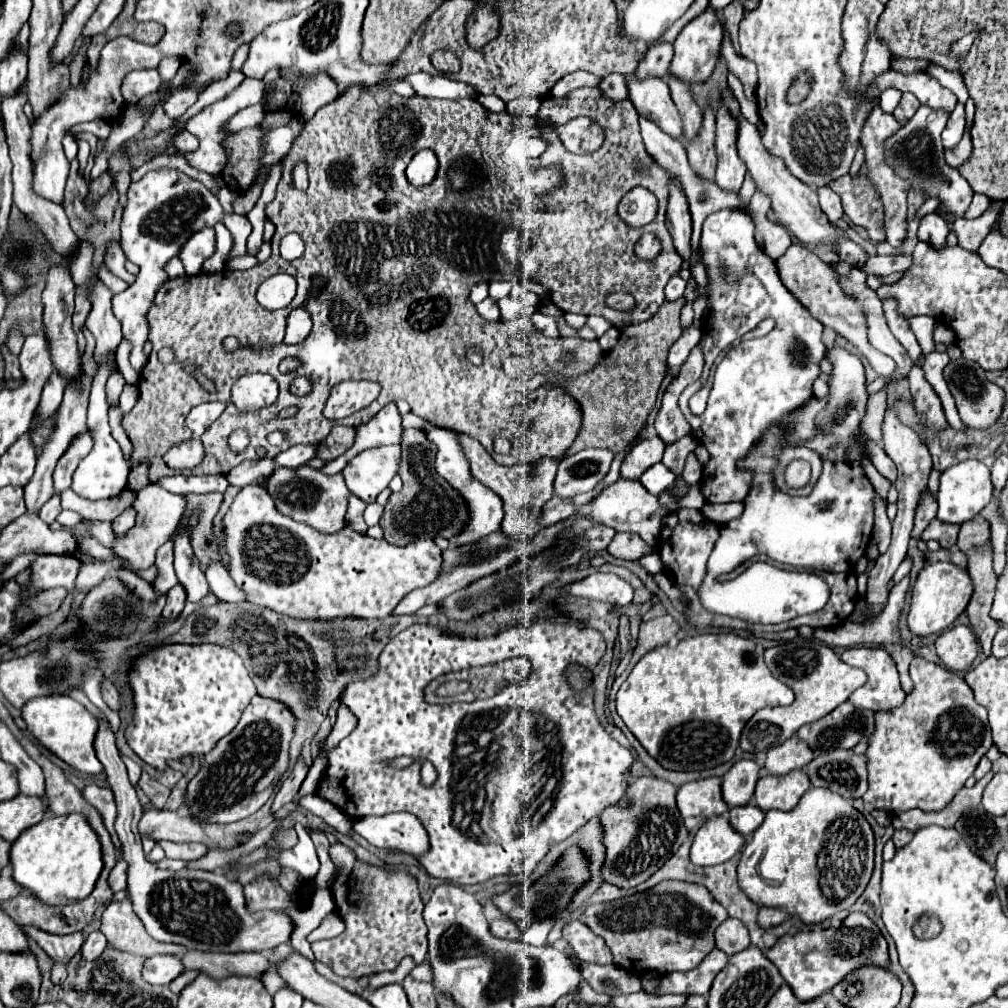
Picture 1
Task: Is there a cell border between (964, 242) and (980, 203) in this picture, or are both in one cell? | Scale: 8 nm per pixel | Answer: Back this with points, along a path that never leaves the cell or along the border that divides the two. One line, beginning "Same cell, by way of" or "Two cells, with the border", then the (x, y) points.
Two cells, with the border (964, 219), (977, 219), (978, 217), (981, 217), (987, 211), (987, 208), (989, 208), (989, 206), (992, 204)

